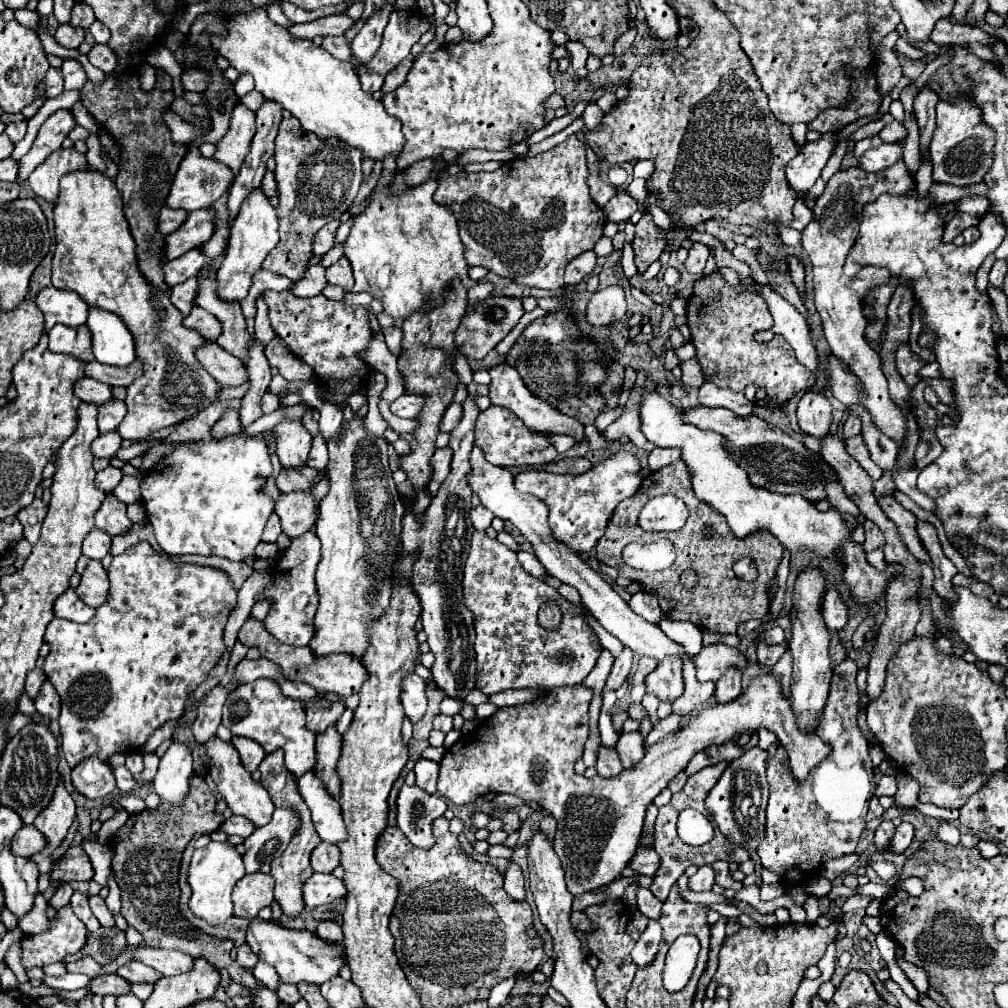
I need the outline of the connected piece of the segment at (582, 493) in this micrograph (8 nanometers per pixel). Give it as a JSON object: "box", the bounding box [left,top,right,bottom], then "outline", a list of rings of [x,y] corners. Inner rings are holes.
{"box":[515,450,643,552],"outline":[[[615,450],[591,470],[579,476],[571,474],[549,474],[549,472],[521,472],[515,476],[515,488],[525,494],[533,494],[543,500],[549,508],[549,528],[553,538],[563,542],[573,552],[589,552],[603,536],[609,518],[613,516],[617,504],[627,496],[633,496],[643,484],[641,462],[635,454],[627,450]]]}

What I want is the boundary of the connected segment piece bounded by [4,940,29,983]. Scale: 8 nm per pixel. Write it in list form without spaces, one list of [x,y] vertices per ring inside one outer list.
[[[21,940],[13,943],[7,953],[5,954],[4,961],[9,966],[9,968],[15,974],[19,983],[25,983],[29,981],[21,962]]]

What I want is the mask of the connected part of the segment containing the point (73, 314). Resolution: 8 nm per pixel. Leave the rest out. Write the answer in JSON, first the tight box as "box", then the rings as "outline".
{"box":[33,286,89,332],"outline":[[[47,286],[37,292],[33,302],[39,306],[39,310],[45,316],[43,332],[47,332],[55,324],[65,324],[71,328],[77,328],[85,324],[89,306],[77,292],[59,290],[55,286]]]}

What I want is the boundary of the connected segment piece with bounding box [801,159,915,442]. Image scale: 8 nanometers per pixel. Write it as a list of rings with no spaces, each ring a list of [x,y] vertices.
[[[903,159],[887,168],[885,172],[875,172],[873,182],[859,188],[857,192],[823,192],[815,206],[813,206],[813,220],[803,230],[803,250],[807,252],[811,264],[813,264],[813,284],[815,284],[815,306],[823,320],[823,334],[827,338],[827,344],[839,356],[861,380],[861,384],[867,390],[867,398],[861,402],[873,416],[873,424],[887,434],[891,440],[901,442],[905,434],[905,416],[903,412],[893,404],[887,392],[887,378],[881,372],[881,358],[867,340],[863,338],[863,328],[867,326],[867,320],[863,320],[863,294],[867,294],[871,288],[877,288],[881,284],[887,284],[889,270],[879,266],[863,266],[861,272],[853,278],[843,274],[845,258],[855,244],[855,236],[859,230],[859,216],[863,204],[869,200],[875,200],[879,194],[887,192],[893,196],[911,196],[915,188],[913,176],[907,172]]]

